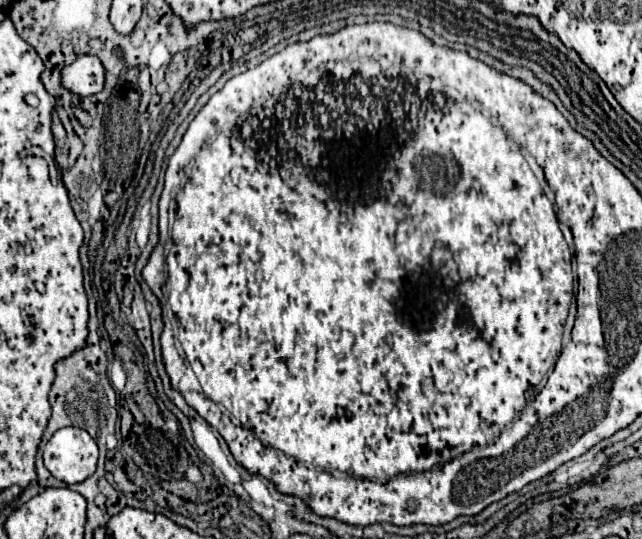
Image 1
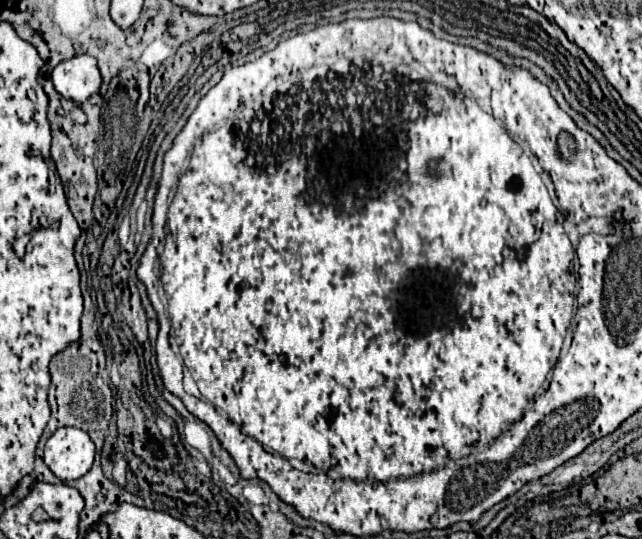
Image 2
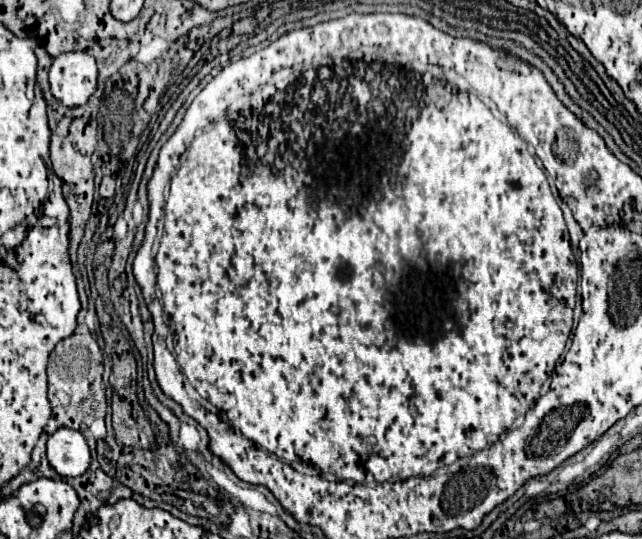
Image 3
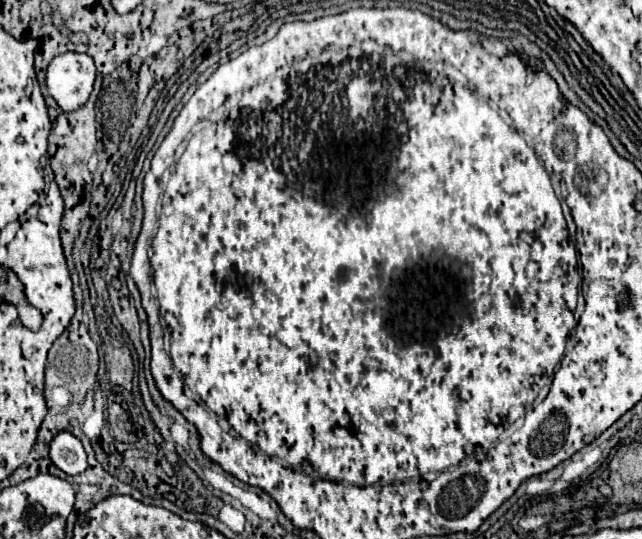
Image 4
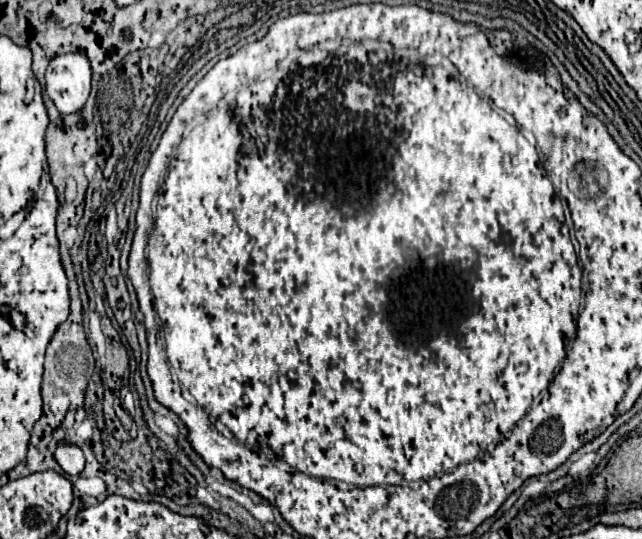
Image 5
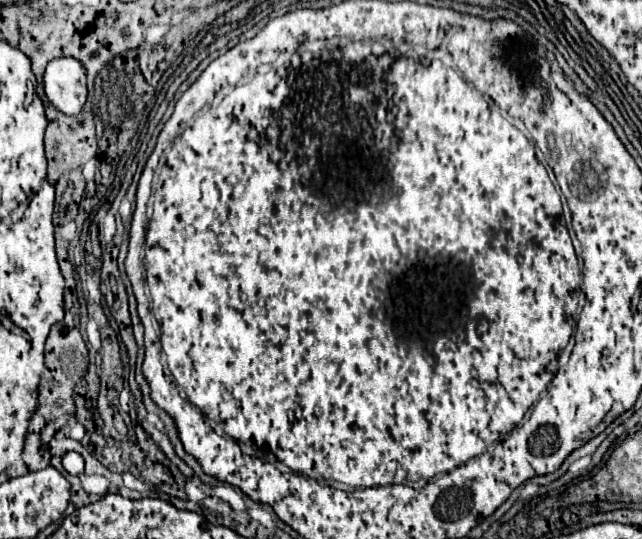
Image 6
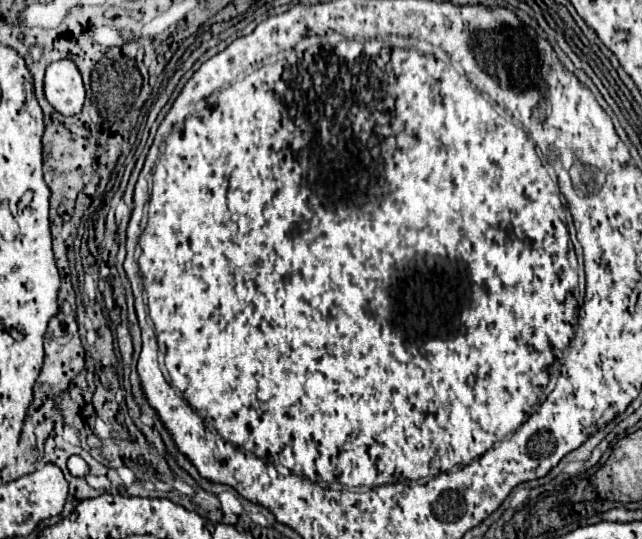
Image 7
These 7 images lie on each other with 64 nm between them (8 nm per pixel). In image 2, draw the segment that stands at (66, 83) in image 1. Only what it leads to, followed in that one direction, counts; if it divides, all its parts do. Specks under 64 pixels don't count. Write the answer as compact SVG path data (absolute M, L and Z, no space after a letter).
M82 54L74 56L68 62L58 64L52 70L54 88L74 102L84 102L88 96L96 94L102 86L102 76L96 64L96 58Z

